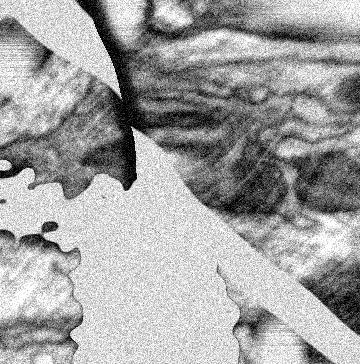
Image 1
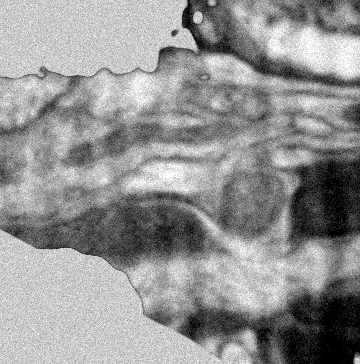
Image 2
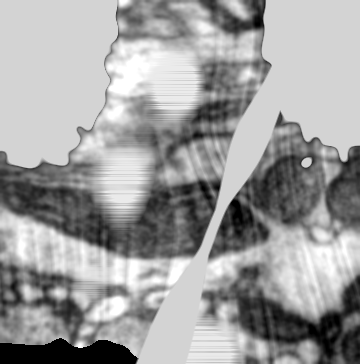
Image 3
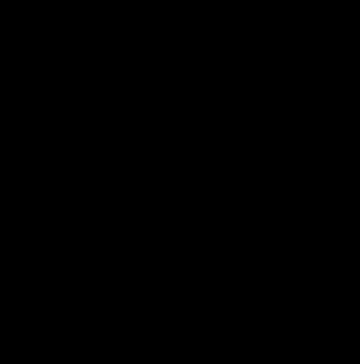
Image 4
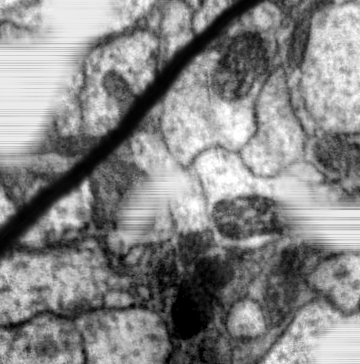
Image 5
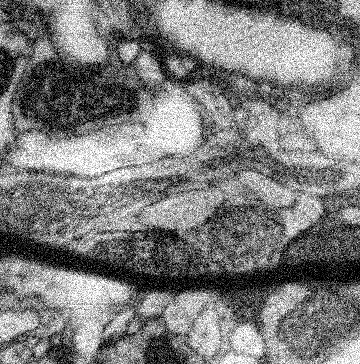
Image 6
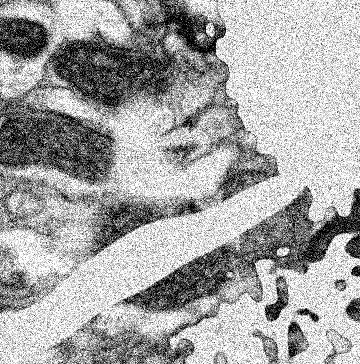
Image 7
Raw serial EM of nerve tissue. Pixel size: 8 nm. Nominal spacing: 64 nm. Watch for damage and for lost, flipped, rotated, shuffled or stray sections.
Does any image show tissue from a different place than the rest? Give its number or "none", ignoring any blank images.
5

